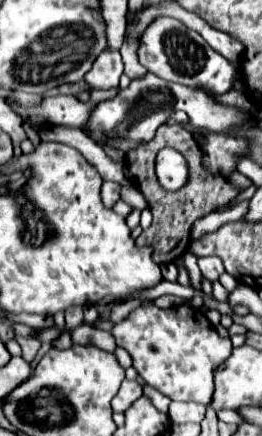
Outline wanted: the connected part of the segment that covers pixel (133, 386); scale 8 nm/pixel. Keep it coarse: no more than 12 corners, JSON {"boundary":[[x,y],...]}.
{"boundary":[[139,381],[121,383],[111,401],[115,413],[125,413],[143,395]]}

